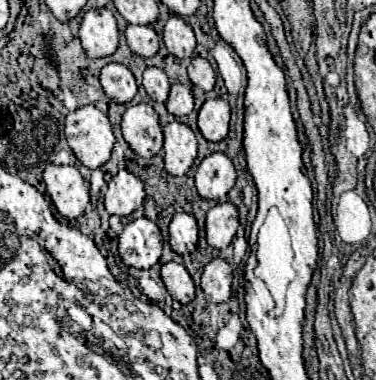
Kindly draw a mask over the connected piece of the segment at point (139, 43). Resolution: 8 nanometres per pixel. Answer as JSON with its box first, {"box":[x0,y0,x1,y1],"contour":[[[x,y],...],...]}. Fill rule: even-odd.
{"box":[126,25,158,57],"contour":[[[128,25],[126,41],[140,57],[154,57],[158,53],[158,35],[150,25]]]}

